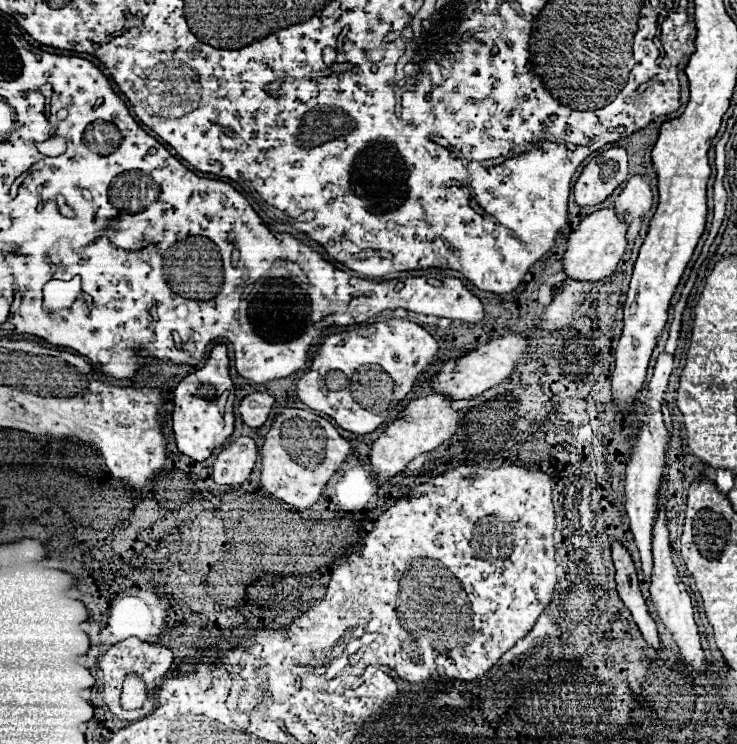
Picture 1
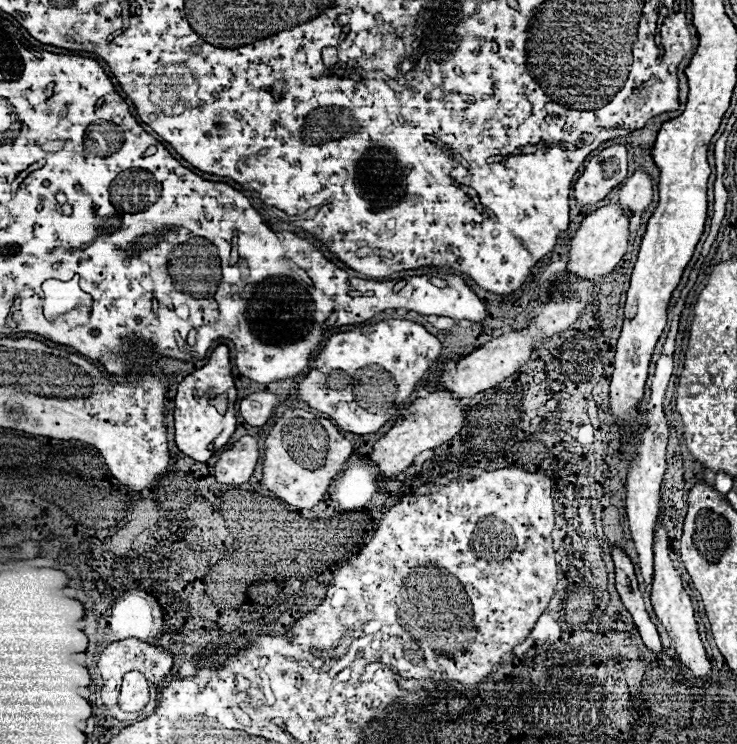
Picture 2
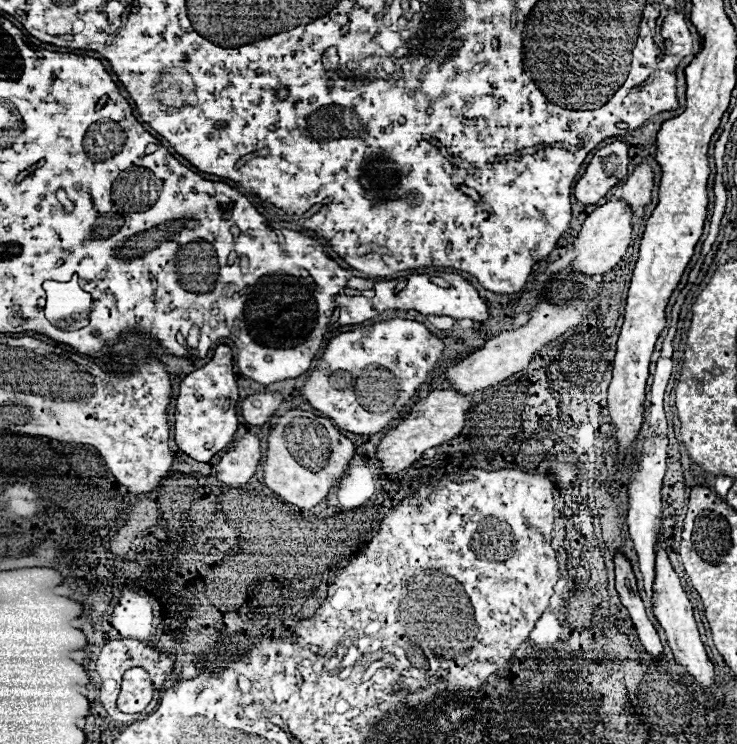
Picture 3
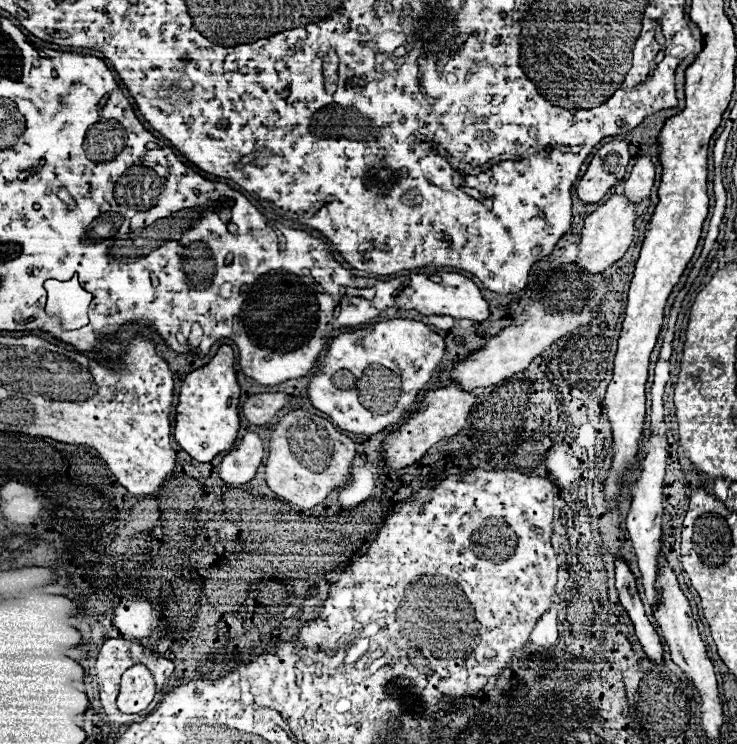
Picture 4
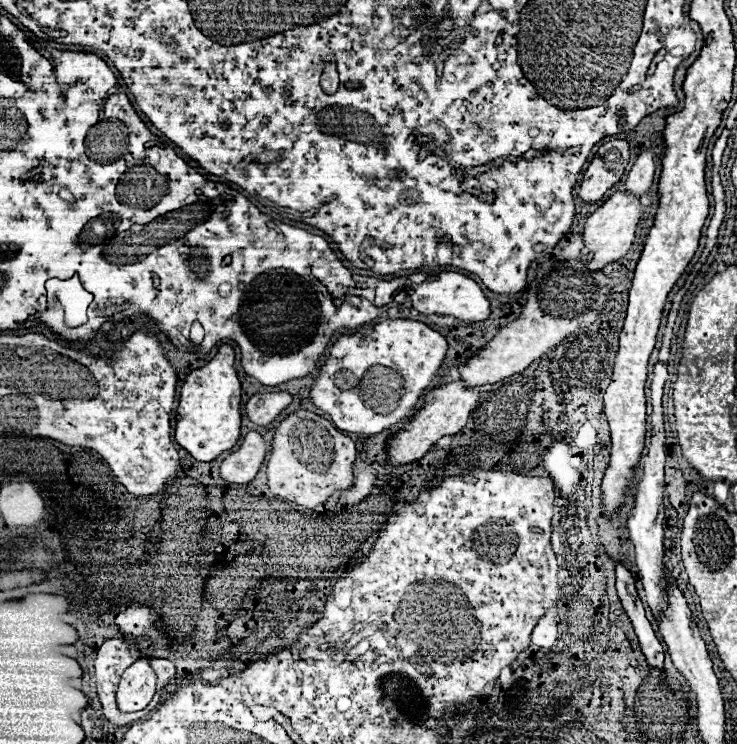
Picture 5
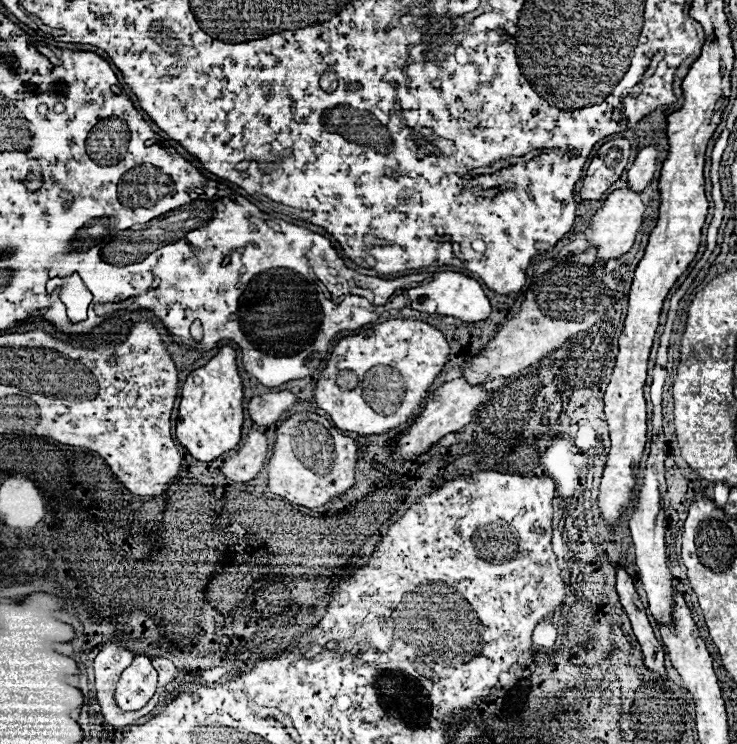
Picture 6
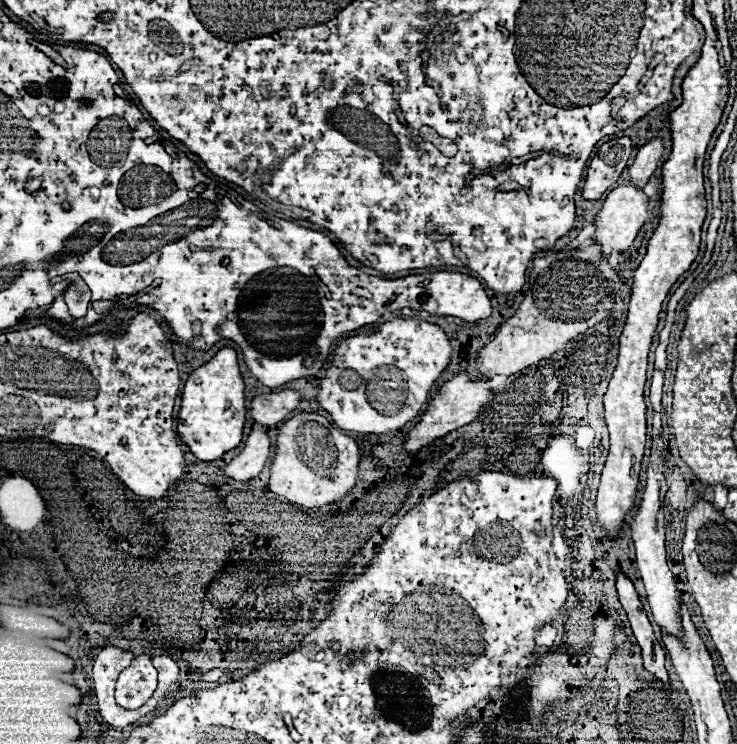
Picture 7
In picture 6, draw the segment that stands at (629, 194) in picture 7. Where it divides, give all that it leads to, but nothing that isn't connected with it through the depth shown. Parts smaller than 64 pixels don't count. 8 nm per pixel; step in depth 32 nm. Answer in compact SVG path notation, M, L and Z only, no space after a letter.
M618 188L604 200L604 206L592 216L590 220L592 230L588 232L588 242L590 246L598 248L600 262L616 258L632 248L636 232L644 222L644 216L646 216L646 204L642 202L642 192L634 192L632 188Z

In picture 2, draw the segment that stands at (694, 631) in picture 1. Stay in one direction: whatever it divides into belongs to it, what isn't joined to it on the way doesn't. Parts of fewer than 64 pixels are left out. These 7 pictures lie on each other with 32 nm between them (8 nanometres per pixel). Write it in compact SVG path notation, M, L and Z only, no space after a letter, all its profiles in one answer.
M658 524L656 528L656 540L654 540L654 580L652 580L652 606L654 606L654 614L658 616L658 620L662 622L662 626L666 628L670 640L672 640L672 648L676 650L678 660L688 666L696 678L700 678L702 682L710 680L710 672L712 672L712 664L706 658L700 634L698 634L698 624L694 620L694 608L690 602L690 596L686 594L680 574L676 572L676 568L672 566L672 560L668 556L668 536L666 536L666 528L662 524Z

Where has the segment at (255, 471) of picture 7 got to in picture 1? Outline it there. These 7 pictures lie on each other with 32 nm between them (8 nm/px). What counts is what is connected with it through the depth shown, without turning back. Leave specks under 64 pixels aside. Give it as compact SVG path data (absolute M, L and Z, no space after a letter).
M250 436L228 444L214 462L212 478L216 484L242 484L252 474L258 458L258 446Z

